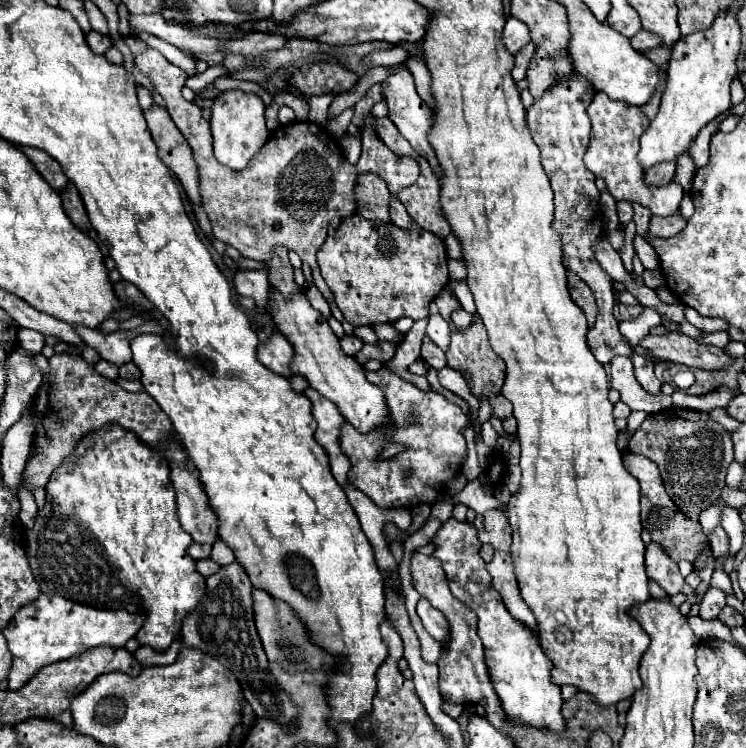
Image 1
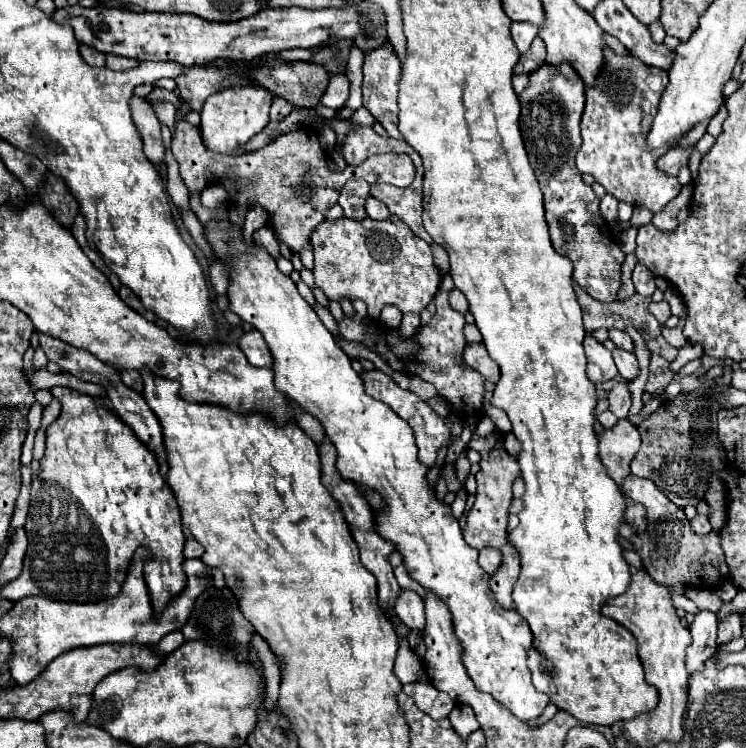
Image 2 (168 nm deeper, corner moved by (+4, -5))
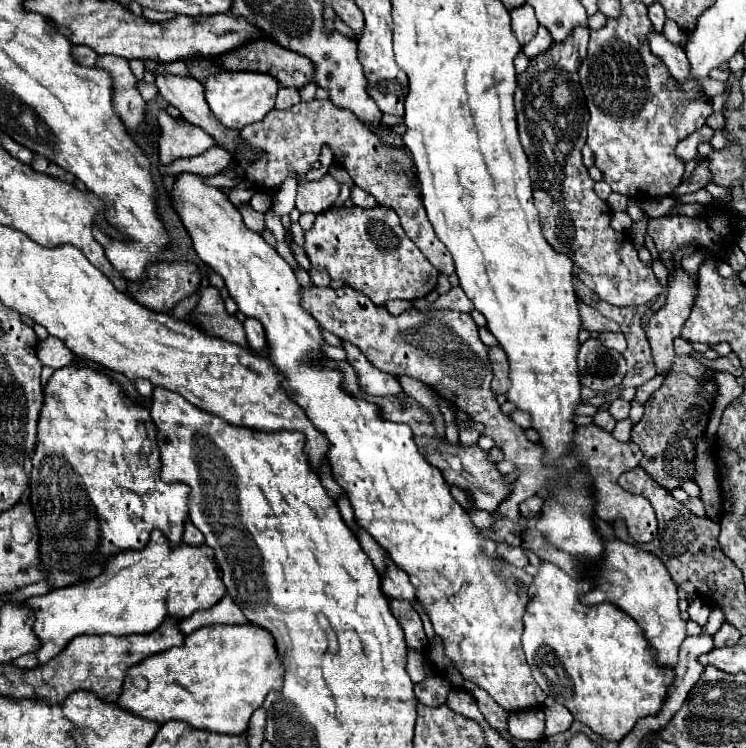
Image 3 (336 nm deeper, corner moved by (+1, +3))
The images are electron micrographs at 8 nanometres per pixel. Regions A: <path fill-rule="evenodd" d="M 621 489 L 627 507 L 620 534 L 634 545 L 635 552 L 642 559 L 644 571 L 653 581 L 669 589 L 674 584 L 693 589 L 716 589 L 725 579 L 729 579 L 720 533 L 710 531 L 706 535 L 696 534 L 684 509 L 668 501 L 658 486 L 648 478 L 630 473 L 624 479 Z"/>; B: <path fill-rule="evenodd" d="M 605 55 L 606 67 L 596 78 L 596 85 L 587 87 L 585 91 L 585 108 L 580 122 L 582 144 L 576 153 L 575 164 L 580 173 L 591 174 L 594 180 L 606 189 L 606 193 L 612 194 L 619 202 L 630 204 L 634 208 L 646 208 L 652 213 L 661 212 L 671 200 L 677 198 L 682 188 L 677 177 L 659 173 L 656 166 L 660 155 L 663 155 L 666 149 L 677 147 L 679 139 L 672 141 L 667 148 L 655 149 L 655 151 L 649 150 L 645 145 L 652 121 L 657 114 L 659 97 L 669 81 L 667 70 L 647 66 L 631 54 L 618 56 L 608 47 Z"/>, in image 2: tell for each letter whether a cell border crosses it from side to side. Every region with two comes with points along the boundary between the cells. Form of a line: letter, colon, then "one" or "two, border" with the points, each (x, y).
A: two, border (626, 497), (636, 501), (644, 509), (646, 525), (639, 530), (632, 523), (625, 523)
B: one

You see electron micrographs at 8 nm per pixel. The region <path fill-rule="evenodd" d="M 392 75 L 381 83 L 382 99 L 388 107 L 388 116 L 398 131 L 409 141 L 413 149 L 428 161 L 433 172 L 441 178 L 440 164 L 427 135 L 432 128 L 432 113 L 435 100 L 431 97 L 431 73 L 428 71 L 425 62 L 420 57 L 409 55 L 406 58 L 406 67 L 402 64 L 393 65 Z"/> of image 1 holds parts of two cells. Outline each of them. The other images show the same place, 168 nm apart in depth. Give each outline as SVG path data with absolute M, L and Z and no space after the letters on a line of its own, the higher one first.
M409 55L406 58L406 68L412 74L416 92L420 95L421 100L433 108L435 100L431 97L431 73L428 71L425 62L420 57Z
M402 64L393 65L391 68L392 75L381 83L382 99L386 102L386 107L388 107L387 117L392 121L393 125L396 125L402 136L409 141L416 153L424 157L425 161L428 161L436 176L441 178L440 164L438 164L436 155L427 139L427 135L432 128L433 108L425 104L424 100L421 100L420 95L416 92L414 80L412 74L408 72L408 68Z

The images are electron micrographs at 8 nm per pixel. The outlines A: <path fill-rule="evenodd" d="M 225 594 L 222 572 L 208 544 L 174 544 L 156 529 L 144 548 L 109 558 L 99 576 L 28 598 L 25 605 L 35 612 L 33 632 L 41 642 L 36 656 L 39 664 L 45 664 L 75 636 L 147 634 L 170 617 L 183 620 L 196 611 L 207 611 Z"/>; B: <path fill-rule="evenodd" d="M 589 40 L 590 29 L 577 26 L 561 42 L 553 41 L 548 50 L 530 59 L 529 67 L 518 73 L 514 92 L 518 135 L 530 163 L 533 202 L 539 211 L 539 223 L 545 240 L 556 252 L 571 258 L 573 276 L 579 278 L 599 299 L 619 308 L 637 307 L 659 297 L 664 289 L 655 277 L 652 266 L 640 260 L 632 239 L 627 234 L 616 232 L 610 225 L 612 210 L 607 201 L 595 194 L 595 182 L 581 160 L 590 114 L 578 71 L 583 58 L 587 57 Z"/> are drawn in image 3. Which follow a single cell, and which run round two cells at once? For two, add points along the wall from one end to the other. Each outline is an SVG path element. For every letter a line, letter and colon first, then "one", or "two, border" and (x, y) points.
A: one
B: one

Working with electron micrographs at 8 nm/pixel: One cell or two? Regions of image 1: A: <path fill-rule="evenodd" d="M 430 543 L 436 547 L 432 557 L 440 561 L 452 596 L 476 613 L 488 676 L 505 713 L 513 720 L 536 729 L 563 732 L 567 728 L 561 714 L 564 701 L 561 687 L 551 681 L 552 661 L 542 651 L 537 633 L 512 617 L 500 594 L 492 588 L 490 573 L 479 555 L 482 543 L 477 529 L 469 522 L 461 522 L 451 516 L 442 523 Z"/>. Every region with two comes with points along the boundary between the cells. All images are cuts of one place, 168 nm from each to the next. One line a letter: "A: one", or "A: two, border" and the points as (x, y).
A: one

